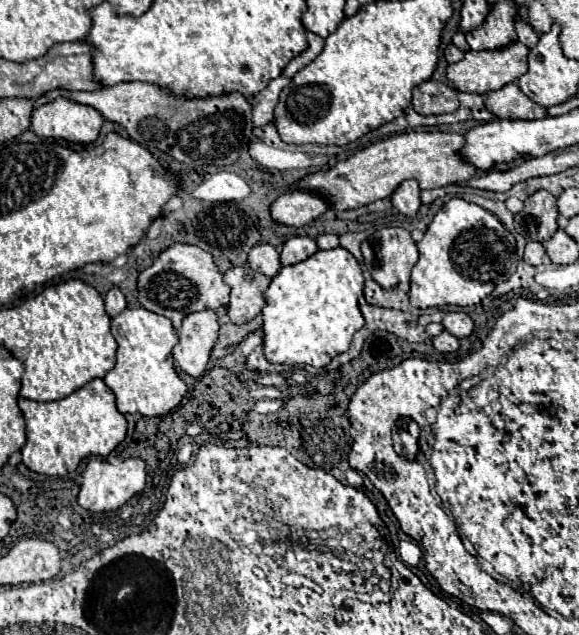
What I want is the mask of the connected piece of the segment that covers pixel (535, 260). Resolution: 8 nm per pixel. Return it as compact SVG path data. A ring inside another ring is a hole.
M529 241L527 247L525 247L525 255L523 255L523 261L529 263L529 265L543 265L547 259L545 259L545 247L541 243L535 243L535 241Z

